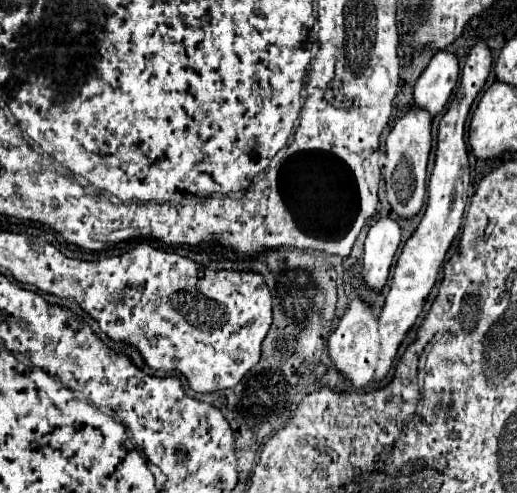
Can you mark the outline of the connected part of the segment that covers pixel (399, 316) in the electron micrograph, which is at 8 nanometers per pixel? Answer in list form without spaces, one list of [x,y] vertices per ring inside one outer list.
[[[479,41],[469,51],[465,67],[461,71],[461,85],[457,87],[455,99],[451,101],[447,113],[443,115],[437,131],[437,151],[435,151],[435,167],[427,183],[427,207],[423,219],[415,233],[403,245],[403,251],[397,259],[393,279],[389,285],[389,295],[385,299],[383,311],[379,315],[379,333],[381,333],[381,353],[375,369],[375,377],[381,379],[387,375],[393,357],[401,341],[405,339],[407,331],[413,327],[417,315],[421,313],[423,301],[427,299],[431,287],[437,281],[439,267],[445,261],[447,249],[451,247],[453,239],[459,235],[461,219],[469,201],[469,185],[471,185],[471,171],[469,171],[469,153],[465,143],[465,121],[473,101],[477,99],[479,91],[483,89],[487,75],[491,71],[491,51],[485,41]]]

